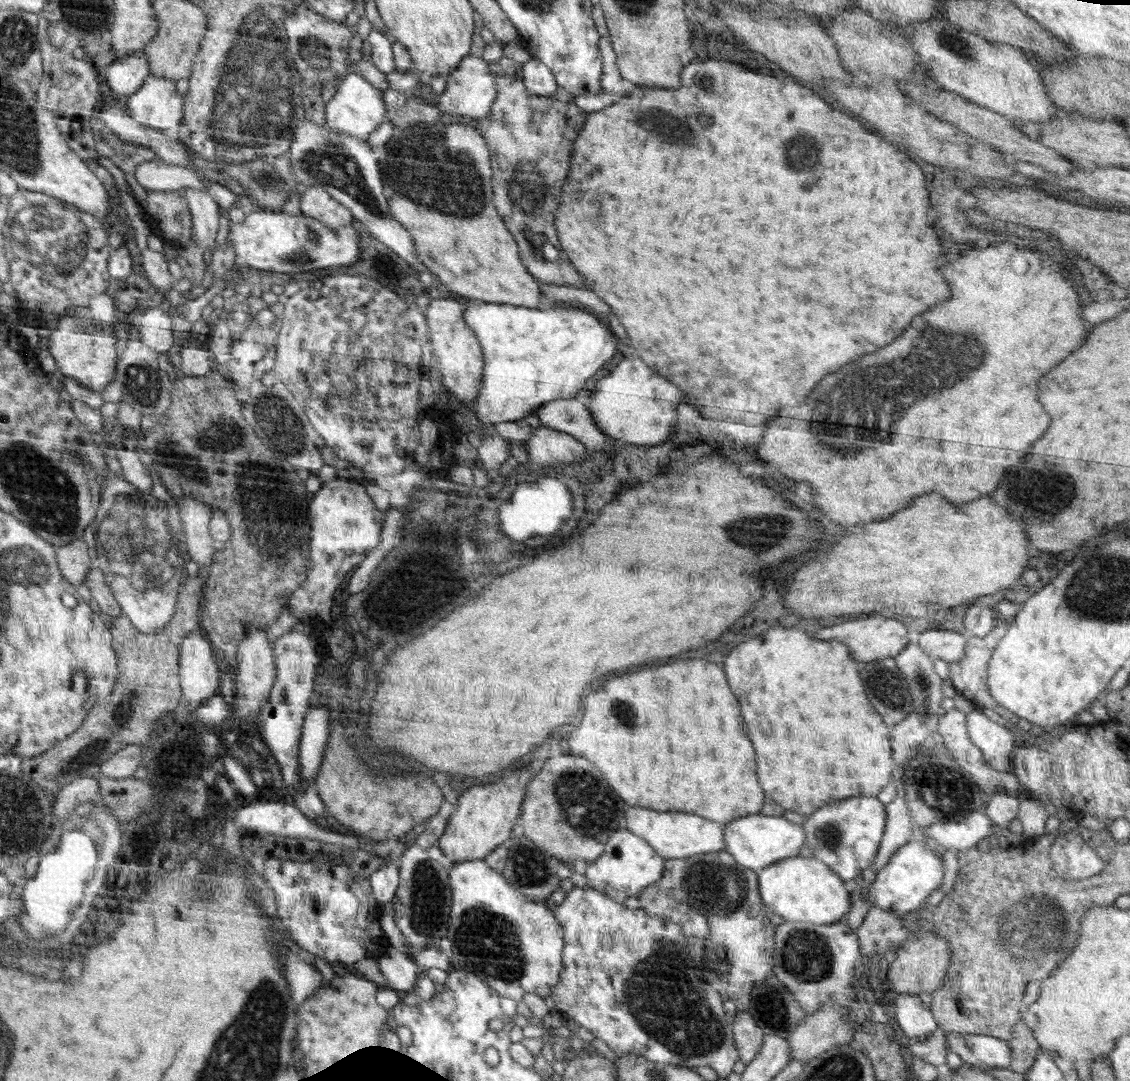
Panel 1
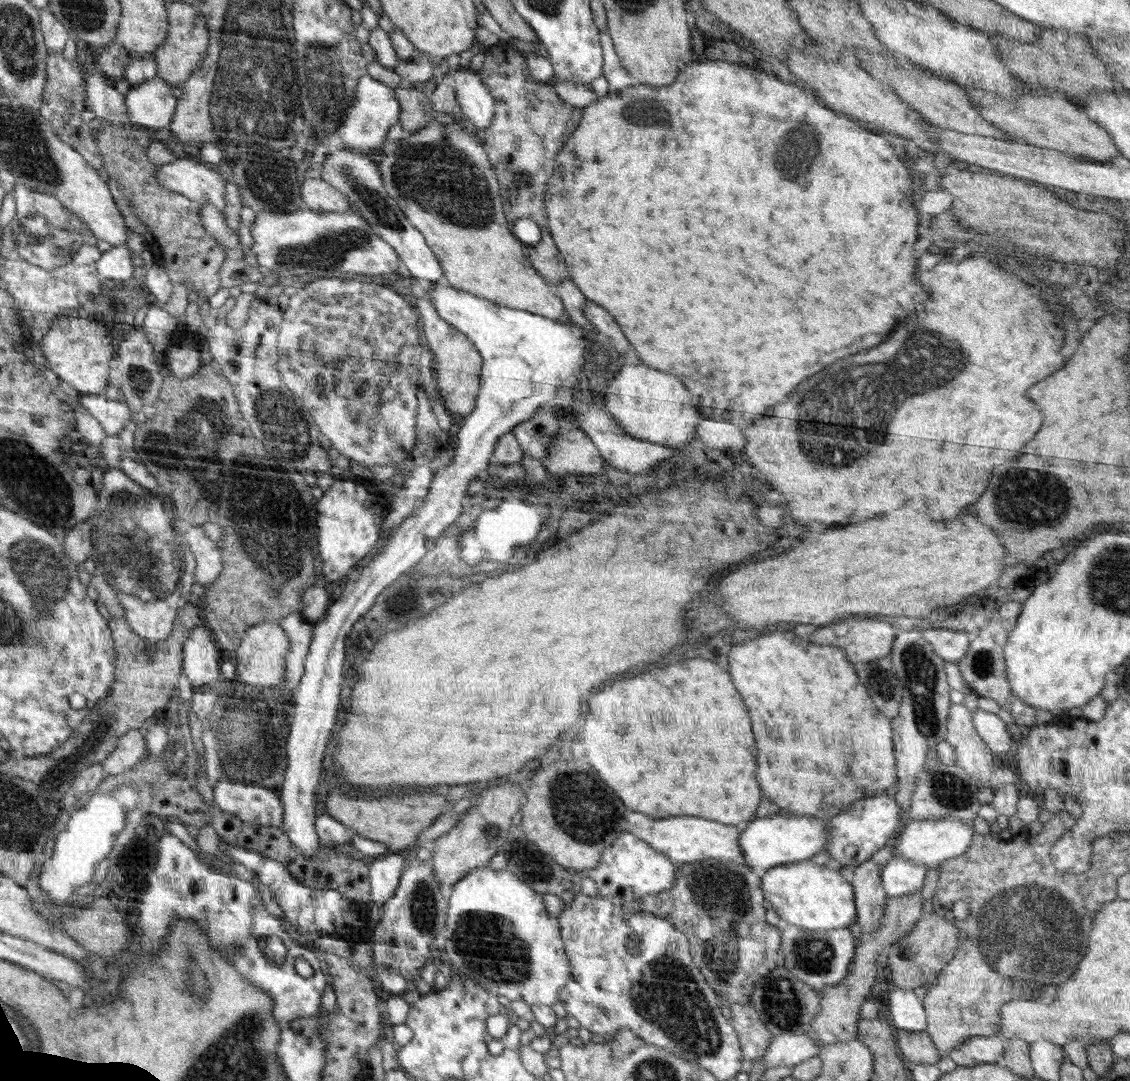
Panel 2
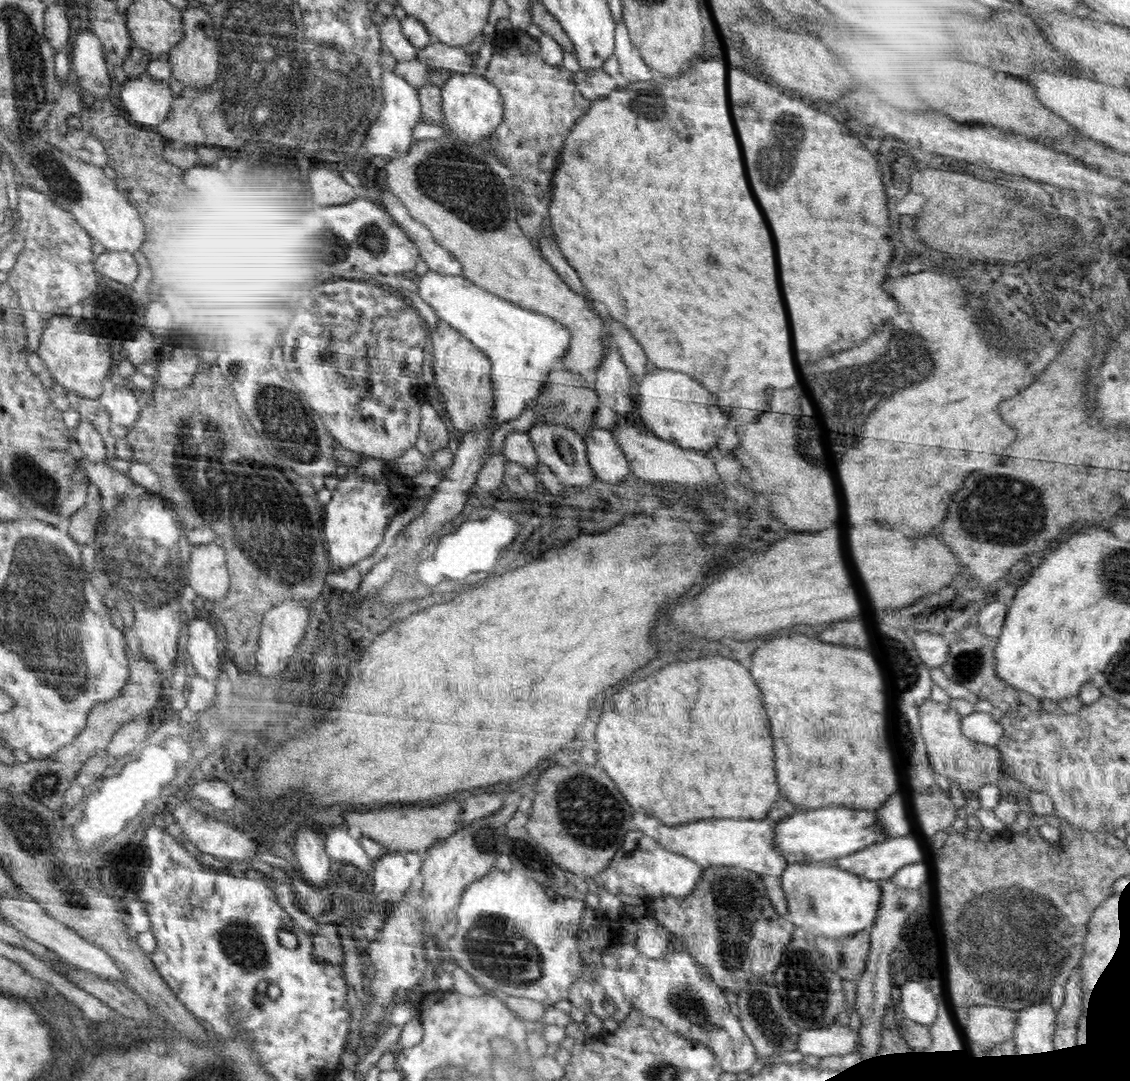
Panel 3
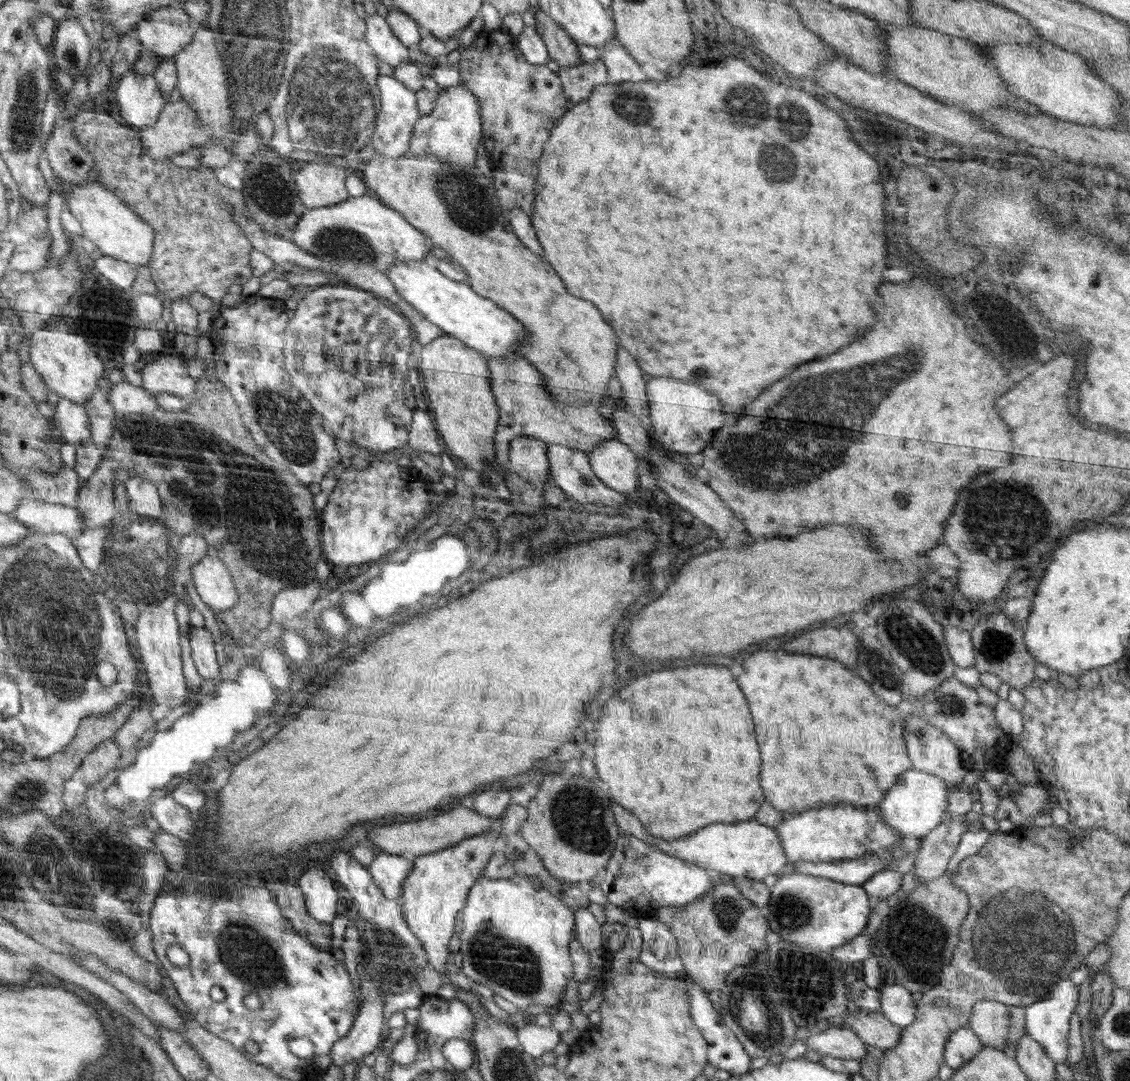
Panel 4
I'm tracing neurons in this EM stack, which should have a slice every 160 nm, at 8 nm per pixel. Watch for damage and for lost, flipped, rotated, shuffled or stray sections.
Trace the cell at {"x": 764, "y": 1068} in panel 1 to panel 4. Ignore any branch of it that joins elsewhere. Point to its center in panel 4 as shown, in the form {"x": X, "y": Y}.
{"x": 839, "y": 1042}

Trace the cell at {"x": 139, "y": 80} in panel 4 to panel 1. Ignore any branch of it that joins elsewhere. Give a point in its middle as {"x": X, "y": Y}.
{"x": 158, "y": 104}

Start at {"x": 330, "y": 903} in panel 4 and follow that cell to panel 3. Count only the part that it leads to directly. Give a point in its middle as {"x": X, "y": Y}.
{"x": 317, "y": 869}

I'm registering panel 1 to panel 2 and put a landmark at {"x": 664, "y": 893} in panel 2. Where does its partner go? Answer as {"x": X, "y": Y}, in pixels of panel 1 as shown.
{"x": 664, "y": 893}

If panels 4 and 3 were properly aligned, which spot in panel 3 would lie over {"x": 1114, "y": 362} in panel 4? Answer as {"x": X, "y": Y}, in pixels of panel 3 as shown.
{"x": 1106, "y": 364}

